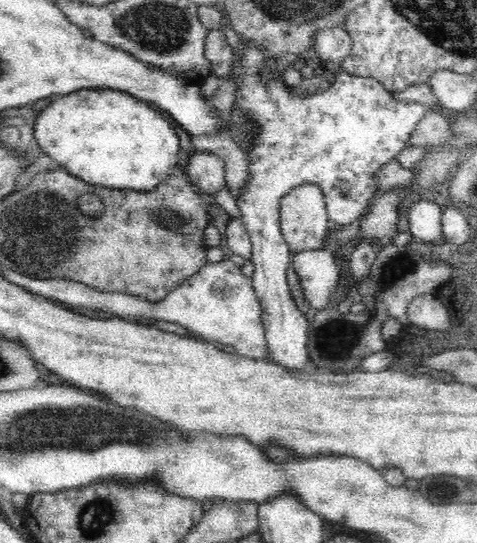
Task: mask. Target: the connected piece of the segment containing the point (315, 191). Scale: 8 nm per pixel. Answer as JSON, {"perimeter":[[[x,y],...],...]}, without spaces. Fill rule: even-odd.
{"perimeter":[[[303,183],[292,188],[289,194],[281,198],[280,229],[292,253],[299,253],[309,249],[321,249],[325,234],[327,234],[327,224],[329,224],[329,217],[326,201],[319,185]]]}

